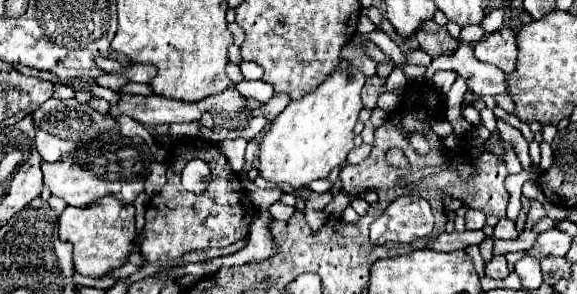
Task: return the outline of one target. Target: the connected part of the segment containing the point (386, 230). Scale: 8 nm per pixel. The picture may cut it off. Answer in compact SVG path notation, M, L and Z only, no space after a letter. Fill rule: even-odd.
M400 195L370 225L370 243L382 245L386 241L414 241L430 235L432 225L434 215L426 199L418 195Z

